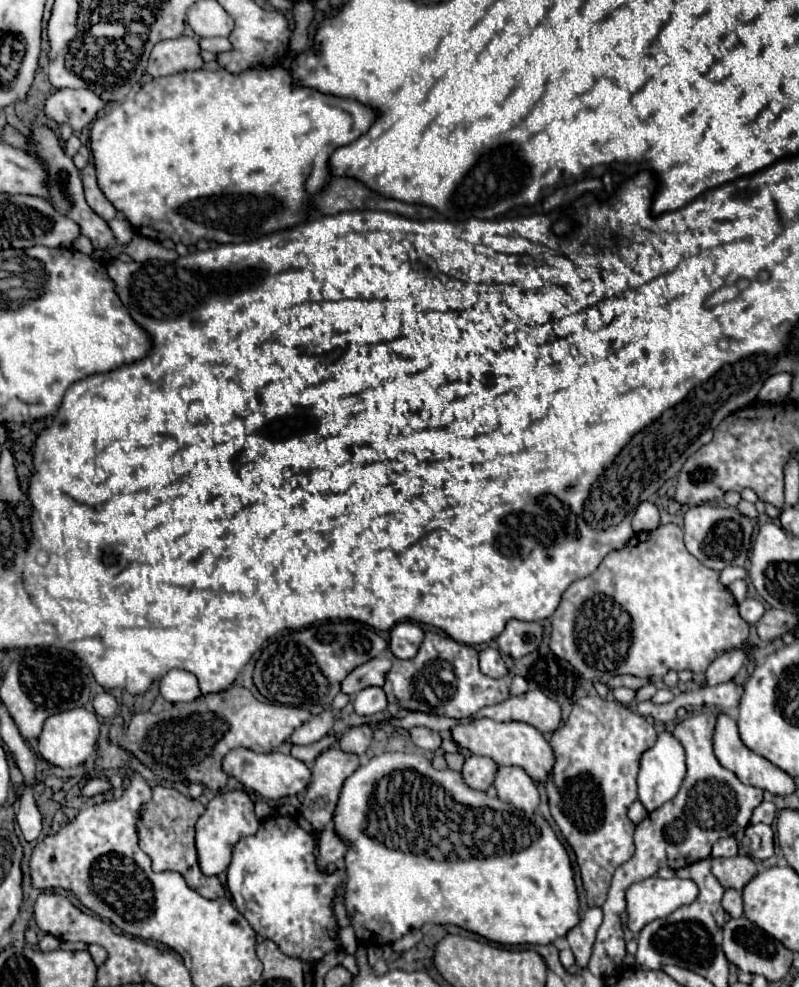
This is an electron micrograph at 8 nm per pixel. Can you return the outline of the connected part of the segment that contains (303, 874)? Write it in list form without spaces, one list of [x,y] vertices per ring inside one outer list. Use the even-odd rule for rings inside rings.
[[[275,815],[265,819],[255,835],[243,837],[235,845],[233,859],[227,869],[227,889],[231,891],[231,899],[239,913],[263,939],[271,939],[287,957],[303,959],[305,963],[319,963],[327,953],[341,949],[339,925],[331,903],[337,889],[343,887],[345,871],[335,869],[333,873],[327,873],[325,869],[319,869],[315,847],[317,839],[313,833],[307,833],[293,817]]]

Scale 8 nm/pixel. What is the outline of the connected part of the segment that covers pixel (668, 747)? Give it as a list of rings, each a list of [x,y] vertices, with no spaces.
[[[661,731],[657,735],[657,741],[653,747],[649,747],[643,755],[641,755],[641,767],[639,767],[639,777],[637,777],[637,785],[639,785],[639,801],[643,803],[643,807],[651,813],[657,807],[661,807],[663,803],[667,803],[671,797],[675,797],[675,793],[679,791],[679,785],[685,777],[685,753],[683,753],[683,745],[679,743],[679,739],[675,739],[675,735],[671,731]]]

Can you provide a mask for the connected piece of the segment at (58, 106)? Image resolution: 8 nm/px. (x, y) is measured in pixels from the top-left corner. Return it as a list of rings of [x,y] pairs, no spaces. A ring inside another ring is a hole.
[[[59,89],[45,101],[45,115],[57,125],[69,125],[73,131],[83,131],[95,121],[103,107],[103,101],[89,89]]]

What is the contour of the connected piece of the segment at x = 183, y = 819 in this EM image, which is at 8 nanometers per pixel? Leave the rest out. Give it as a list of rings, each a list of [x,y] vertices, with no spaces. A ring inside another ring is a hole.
[[[163,785],[153,787],[153,797],[143,803],[139,817],[137,817],[137,835],[139,847],[153,859],[153,869],[163,871],[171,869],[185,877],[187,885],[195,889],[199,895],[207,899],[223,897],[225,887],[217,877],[207,877],[201,873],[199,857],[195,849],[195,823],[205,813],[205,807],[197,799],[189,799],[175,789],[167,789]]]

